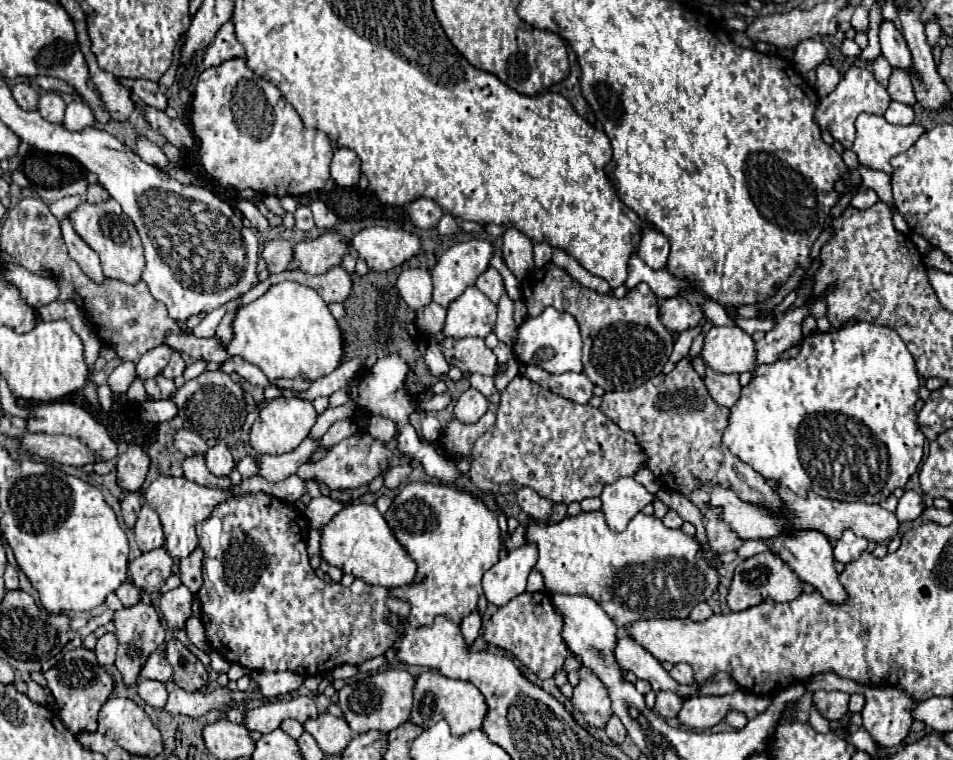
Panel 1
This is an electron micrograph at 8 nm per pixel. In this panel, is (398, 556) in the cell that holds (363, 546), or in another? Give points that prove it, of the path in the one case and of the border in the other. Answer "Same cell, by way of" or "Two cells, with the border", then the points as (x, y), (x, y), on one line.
Same cell, by way of (381, 556)

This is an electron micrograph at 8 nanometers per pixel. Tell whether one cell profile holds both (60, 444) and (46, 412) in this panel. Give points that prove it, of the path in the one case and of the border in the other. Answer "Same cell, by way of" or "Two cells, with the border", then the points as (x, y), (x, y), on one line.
Two cells, with the border (28, 432), (64, 434), (76, 437), (76, 439), (80, 439), (82, 443), (85, 443), (92, 449), (93, 452), (96, 452), (101, 460)

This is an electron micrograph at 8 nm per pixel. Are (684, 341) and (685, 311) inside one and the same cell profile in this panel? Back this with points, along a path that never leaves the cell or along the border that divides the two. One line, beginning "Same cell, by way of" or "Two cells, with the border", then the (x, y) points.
Two cells, with the border (679, 334), (682, 334), (684, 331), (689, 331), (690, 329), (696, 328), (702, 322), (702, 319), (705, 317)

